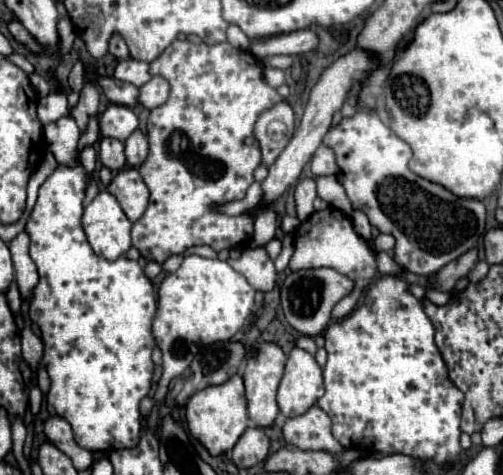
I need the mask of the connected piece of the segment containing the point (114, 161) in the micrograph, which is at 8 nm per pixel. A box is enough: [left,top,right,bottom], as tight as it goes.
[99,138,125,170]

